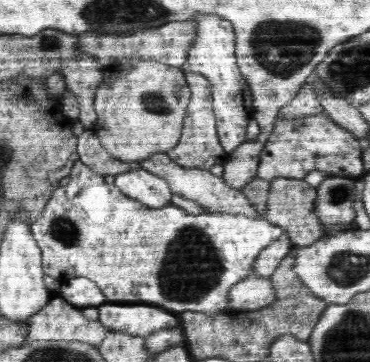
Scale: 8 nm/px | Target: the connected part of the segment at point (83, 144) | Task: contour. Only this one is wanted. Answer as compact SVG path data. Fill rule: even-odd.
M85 130L77 139L77 154L79 161L85 163L92 171L98 175L120 175L128 171L142 169L138 162L122 162L112 157L102 147L100 138L92 130Z

